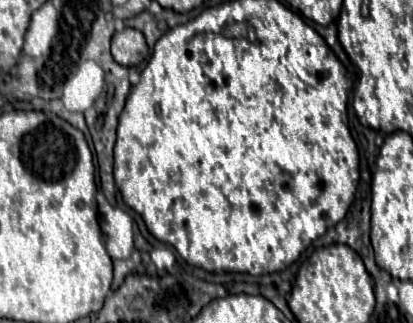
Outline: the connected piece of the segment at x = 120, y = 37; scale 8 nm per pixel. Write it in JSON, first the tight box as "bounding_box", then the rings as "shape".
{"bounding_box":[112,27,148,67],"shape":[[[126,27],[112,39],[112,57],[124,67],[136,67],[148,57],[148,45],[138,29]]]}

